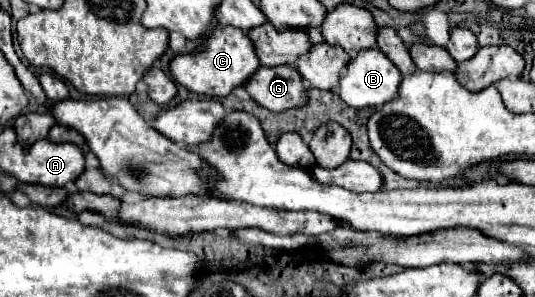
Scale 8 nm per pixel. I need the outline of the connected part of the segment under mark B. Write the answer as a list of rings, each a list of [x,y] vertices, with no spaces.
[[[367,48],[347,62],[347,74],[339,78],[337,94],[339,98],[343,98],[343,102],[347,102],[353,108],[367,108],[367,106],[381,108],[385,102],[395,98],[399,82],[401,72],[397,70],[397,66],[393,66],[393,62],[379,48]]]

